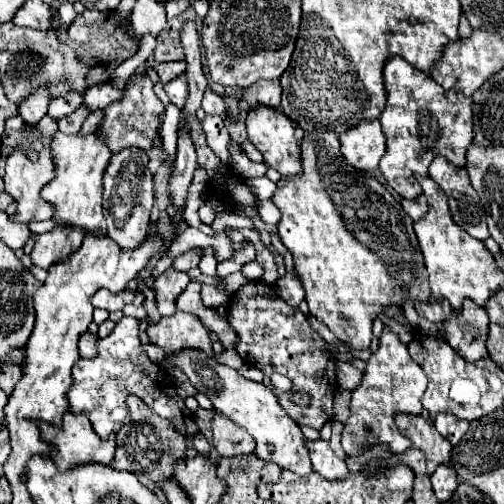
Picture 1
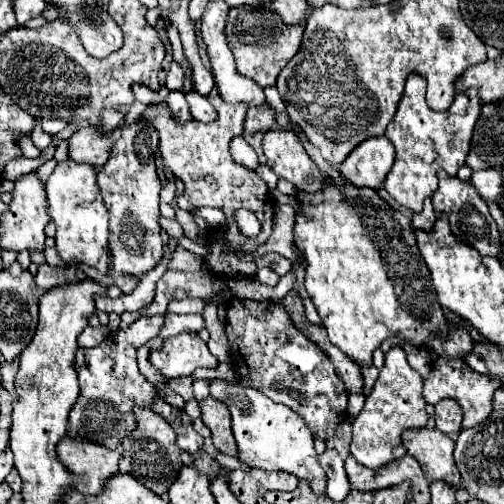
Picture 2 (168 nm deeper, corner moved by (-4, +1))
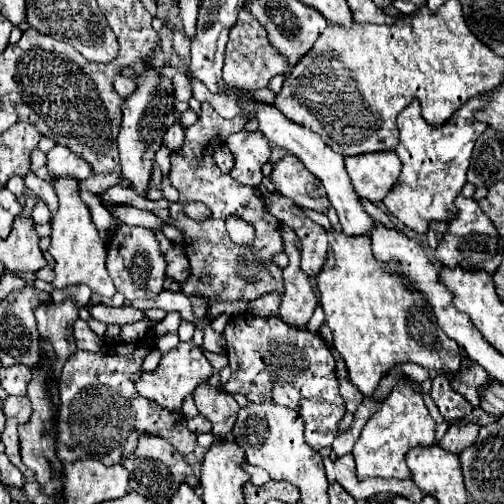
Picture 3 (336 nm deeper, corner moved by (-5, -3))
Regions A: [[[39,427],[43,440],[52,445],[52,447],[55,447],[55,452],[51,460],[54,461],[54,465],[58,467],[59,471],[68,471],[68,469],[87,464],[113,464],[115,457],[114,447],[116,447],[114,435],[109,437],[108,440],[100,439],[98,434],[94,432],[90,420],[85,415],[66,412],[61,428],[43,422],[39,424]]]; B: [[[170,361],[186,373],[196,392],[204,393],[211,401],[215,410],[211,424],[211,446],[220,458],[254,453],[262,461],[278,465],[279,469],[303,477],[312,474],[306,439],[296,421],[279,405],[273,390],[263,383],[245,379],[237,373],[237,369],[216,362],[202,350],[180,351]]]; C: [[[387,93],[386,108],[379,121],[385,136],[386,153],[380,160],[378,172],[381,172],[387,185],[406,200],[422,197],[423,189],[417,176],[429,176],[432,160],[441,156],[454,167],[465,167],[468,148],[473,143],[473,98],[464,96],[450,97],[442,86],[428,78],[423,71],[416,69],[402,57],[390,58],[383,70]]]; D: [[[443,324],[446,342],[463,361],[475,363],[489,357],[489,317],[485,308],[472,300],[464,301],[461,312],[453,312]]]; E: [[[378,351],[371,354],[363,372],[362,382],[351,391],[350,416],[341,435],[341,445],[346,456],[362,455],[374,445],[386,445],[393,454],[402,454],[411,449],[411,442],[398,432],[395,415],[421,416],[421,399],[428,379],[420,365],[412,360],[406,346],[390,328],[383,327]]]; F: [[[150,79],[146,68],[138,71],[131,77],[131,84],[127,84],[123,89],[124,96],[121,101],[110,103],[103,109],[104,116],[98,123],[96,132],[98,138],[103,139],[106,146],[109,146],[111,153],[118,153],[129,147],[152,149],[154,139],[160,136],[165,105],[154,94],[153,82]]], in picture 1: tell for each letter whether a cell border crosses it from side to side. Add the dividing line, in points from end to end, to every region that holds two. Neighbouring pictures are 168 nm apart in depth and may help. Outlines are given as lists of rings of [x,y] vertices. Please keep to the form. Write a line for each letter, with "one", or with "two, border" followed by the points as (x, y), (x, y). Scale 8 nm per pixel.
A: one
B: two, border (215, 412), (220, 412), (242, 427), (254, 439), (254, 452)
C: one
D: one
E: one
F: one

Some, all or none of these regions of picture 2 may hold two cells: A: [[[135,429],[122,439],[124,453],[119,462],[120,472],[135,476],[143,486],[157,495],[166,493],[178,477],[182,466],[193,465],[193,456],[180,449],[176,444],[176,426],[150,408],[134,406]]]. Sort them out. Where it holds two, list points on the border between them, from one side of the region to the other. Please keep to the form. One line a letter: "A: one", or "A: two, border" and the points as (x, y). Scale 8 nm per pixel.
A: one

